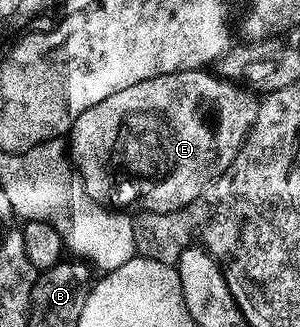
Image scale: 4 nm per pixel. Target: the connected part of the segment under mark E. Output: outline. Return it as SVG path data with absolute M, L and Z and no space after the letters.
M198 68L195 70L176 70L163 76L155 76L151 80L143 80L139 84L131 84L131 88L123 88L123 92L115 92L107 96L107 100L99 100L95 108L87 108L76 120L67 135L67 154L71 159L74 170L83 180L91 200L95 200L100 206L110 208L120 208L122 211L155 212L156 214L166 214L172 210L183 208L195 200L209 189L210 184L217 179L235 160L239 148L244 144L245 138L249 135L249 129L255 124L259 98L254 91L242 88L236 82L230 82L227 78L222 78L220 74L209 68Z

